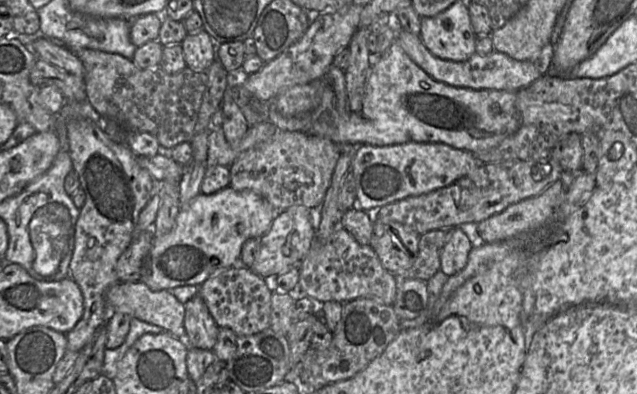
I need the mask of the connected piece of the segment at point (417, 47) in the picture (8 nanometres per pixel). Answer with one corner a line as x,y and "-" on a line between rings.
396,29
396,41
410,59
436,81
454,87
469,88
473,90
489,89
517,92
518,90
529,86
545,73
548,73
552,68
554,56
554,45
550,41
543,48
541,55
536,61
518,61
506,54
494,50
488,55
480,55
475,52
468,60
455,62
434,56
426,48
419,35
409,33
403,29

